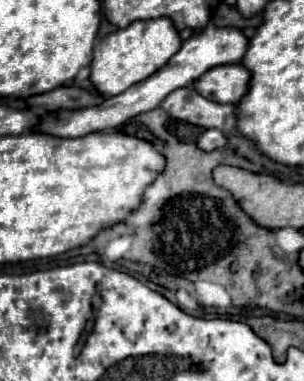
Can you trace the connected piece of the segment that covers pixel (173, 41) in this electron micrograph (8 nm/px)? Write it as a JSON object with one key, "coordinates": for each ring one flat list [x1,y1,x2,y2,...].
{"coordinates":[[153,18,153,20,137,20,131,22,127,28,115,30,105,36,93,52,91,62,91,82,103,96,117,96,131,88,133,84,145,80,161,66,169,62,173,54,181,48,179,30,173,26,171,18]]}

